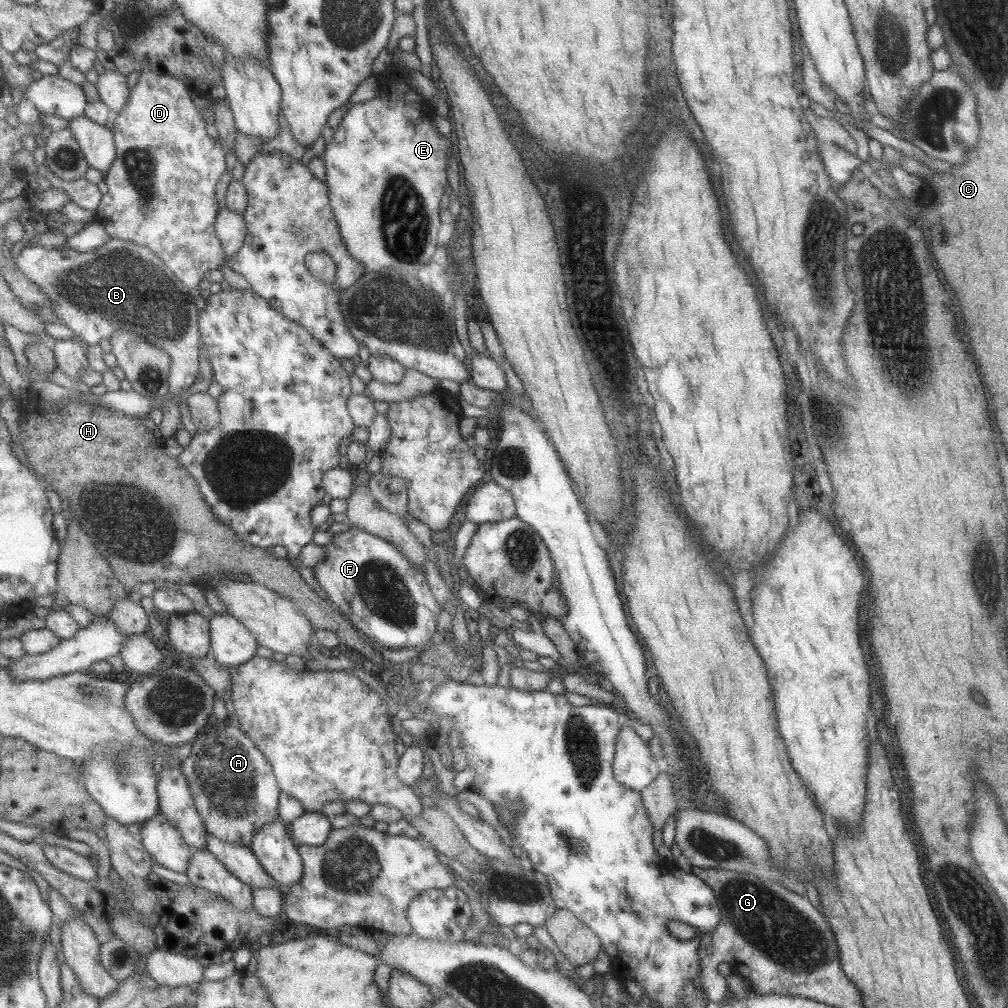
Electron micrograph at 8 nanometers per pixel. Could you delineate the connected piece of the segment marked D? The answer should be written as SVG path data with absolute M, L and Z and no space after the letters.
M144 70L141 73L128 105L113 122L118 153L110 171L104 174L108 193L101 196L96 211L96 220L106 228L111 239L127 240L155 252L189 292L199 286L205 272L229 264L216 226L221 210L217 203L217 184L227 172L227 154L223 143L207 134L206 121L193 102L192 93L186 81L166 72Z

